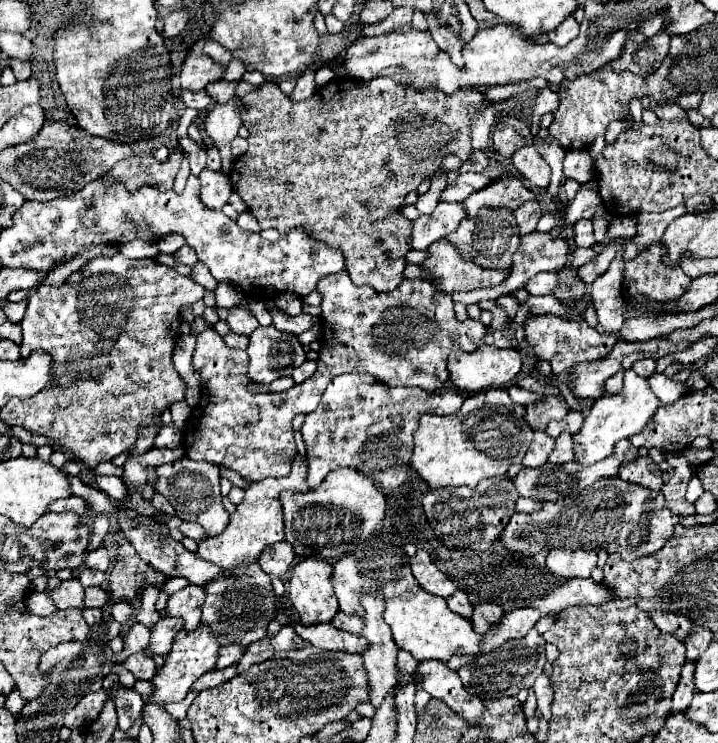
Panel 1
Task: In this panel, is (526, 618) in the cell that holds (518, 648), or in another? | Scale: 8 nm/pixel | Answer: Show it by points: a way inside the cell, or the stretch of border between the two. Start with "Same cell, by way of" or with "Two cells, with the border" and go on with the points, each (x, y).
Two cells, with the border (482, 657), (501, 647), (506, 641), (522, 639), (534, 628)

